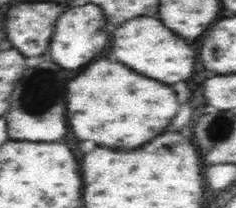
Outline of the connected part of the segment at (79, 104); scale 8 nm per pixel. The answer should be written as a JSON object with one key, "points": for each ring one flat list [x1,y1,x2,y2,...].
{"points":[[101,58,67,84,67,118,79,140,95,140,107,148,139,148,159,136,177,114,175,92,147,76,131,72,121,62]]}

